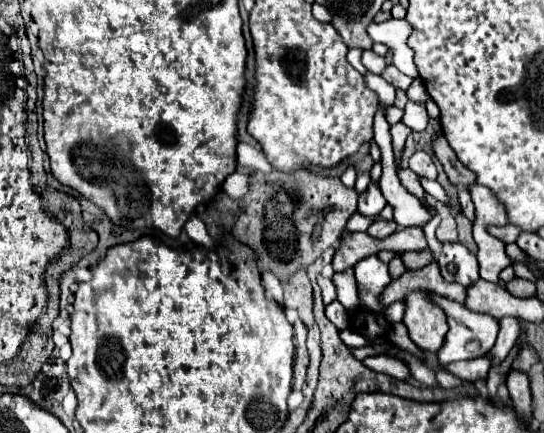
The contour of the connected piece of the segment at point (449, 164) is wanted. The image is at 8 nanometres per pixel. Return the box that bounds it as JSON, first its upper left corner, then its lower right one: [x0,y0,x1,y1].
[433,133,475,187]

